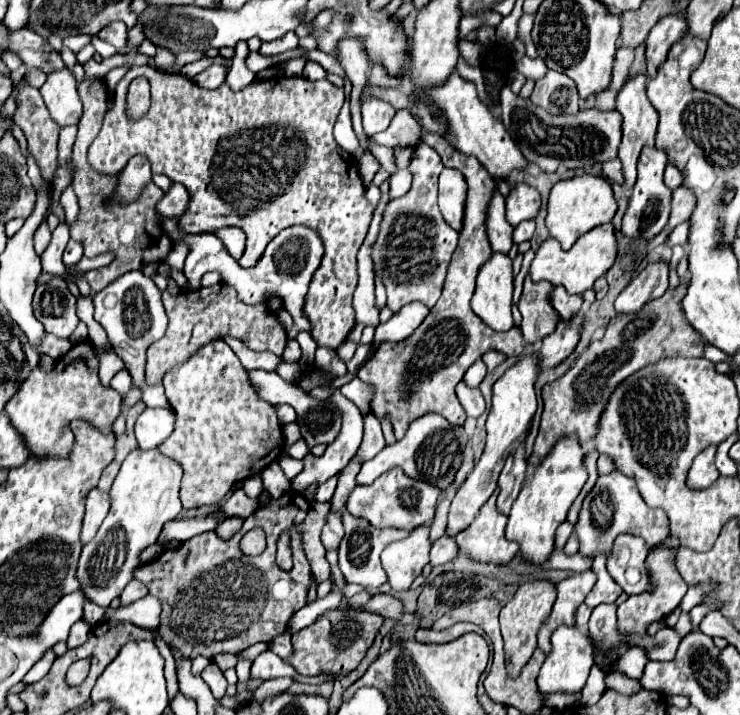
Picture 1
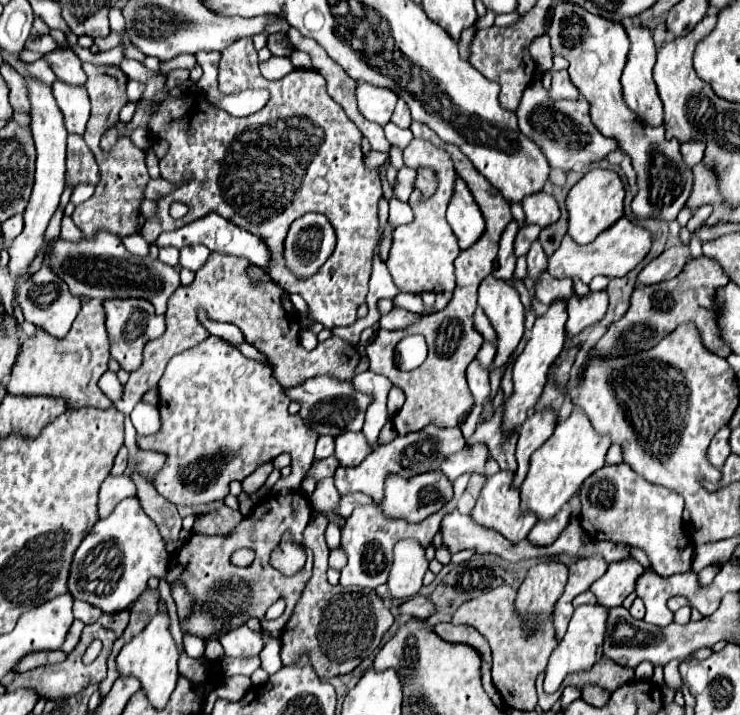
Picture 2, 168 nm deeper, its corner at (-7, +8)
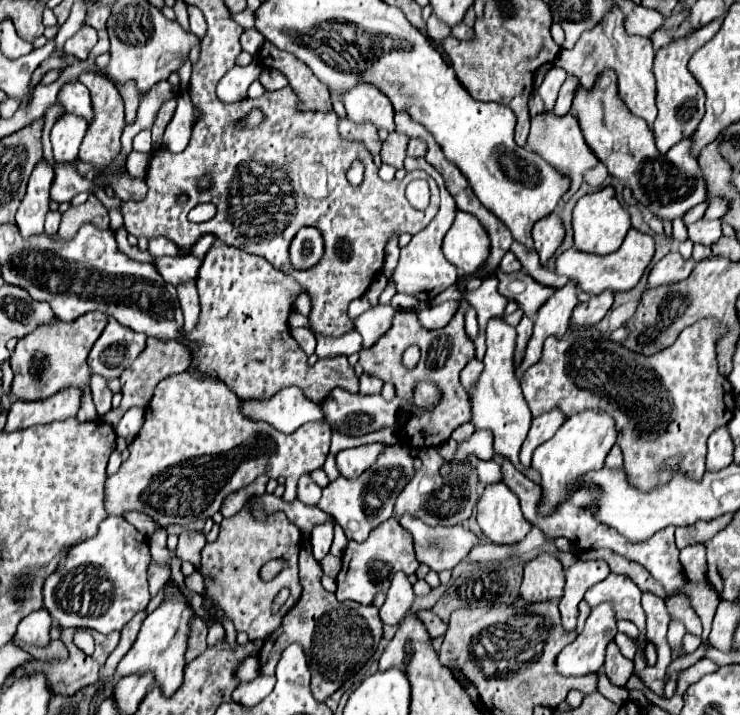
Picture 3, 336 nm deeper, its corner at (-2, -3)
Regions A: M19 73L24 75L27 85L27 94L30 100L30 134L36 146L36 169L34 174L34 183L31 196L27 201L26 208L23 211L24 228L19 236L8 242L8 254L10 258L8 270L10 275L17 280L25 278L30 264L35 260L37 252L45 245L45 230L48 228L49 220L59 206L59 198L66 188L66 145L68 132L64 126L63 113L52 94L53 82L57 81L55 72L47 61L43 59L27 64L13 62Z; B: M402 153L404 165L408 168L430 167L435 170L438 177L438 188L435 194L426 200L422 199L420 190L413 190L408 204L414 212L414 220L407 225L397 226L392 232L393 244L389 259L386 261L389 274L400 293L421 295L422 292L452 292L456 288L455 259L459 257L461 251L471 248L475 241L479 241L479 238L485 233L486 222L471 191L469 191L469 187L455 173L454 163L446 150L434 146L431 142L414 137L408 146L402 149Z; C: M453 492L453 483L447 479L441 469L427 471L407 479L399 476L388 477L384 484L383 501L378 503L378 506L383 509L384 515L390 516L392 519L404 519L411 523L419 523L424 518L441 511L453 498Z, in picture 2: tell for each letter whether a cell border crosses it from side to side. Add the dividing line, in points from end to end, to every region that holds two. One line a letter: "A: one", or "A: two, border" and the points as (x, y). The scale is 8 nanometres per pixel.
A: two, border (24, 76), (34, 76), (51, 85)
B: two, border (457, 176), (445, 211), (445, 218), (454, 233), (458, 247), (462, 250)
C: one

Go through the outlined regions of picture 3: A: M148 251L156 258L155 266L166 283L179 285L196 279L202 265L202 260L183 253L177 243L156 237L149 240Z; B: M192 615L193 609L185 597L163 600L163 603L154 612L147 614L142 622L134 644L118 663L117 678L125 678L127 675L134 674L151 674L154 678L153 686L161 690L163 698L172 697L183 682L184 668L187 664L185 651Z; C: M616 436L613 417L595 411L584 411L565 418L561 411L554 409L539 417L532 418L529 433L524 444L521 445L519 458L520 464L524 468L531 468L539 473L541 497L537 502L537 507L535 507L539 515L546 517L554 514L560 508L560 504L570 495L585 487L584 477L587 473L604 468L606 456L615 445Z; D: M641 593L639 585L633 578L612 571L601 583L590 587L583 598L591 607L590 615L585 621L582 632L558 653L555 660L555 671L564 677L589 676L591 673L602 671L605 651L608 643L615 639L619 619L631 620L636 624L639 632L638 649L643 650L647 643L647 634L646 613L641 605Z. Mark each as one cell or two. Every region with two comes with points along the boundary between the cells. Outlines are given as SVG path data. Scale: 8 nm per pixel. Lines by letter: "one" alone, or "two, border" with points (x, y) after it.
A: two, border (183, 253), (178, 256), (165, 255), (156, 258)
B: one
C: two, border (565, 418), (555, 433), (533, 451), (530, 460), (531, 467)
D: two, border (591, 608), (607, 601), (612, 606), (614, 616), (617, 619)

